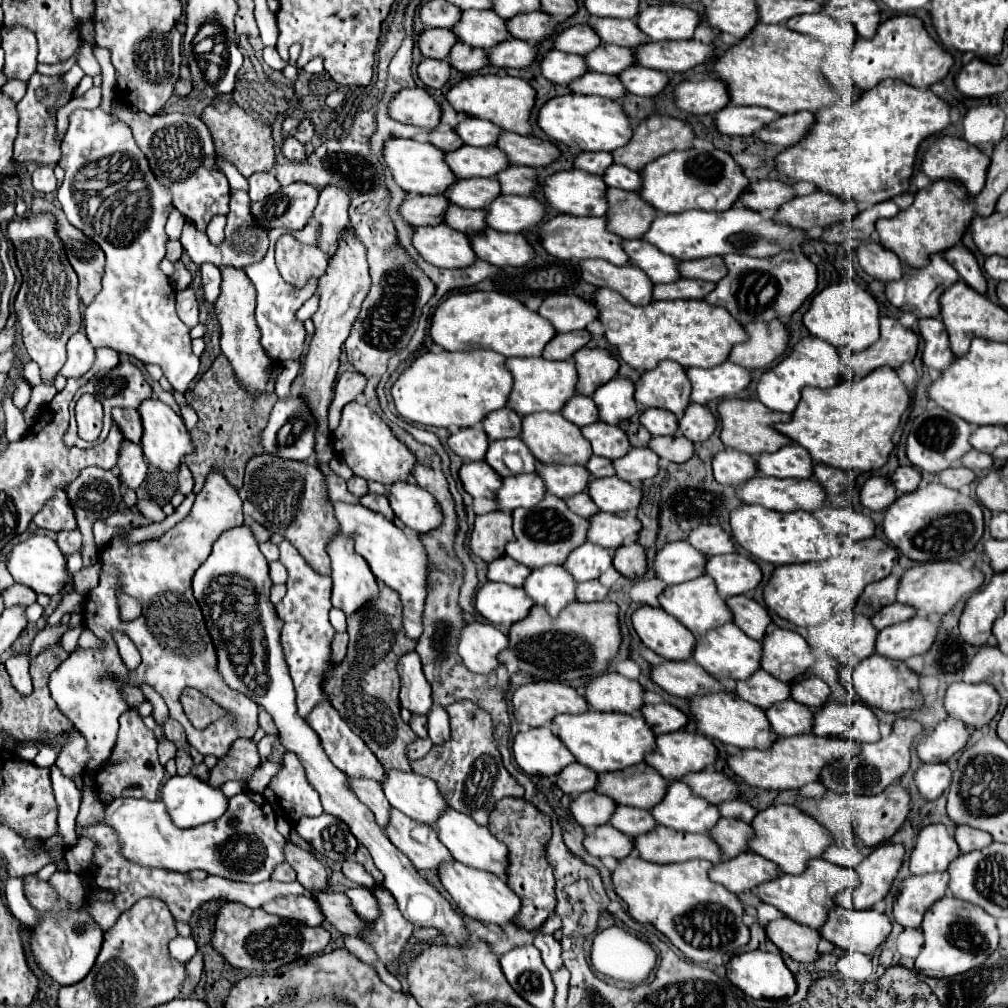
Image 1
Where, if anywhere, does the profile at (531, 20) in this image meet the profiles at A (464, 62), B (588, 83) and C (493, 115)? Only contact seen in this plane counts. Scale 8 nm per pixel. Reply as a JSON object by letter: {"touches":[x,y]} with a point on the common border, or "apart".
{"A":"apart","B":"apart","C":"apart"}

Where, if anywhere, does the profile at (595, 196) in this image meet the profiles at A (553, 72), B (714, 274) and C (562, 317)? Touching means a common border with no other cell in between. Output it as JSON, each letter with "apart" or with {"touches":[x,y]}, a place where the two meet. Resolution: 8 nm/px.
{"A":"apart","B":"apart","C":"apart"}

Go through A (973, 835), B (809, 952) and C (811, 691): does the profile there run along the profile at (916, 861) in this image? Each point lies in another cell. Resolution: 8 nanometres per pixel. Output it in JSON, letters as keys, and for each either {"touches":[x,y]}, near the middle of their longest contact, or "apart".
{"A":{"touches":[955,841]},"B":"apart","C":"apart"}

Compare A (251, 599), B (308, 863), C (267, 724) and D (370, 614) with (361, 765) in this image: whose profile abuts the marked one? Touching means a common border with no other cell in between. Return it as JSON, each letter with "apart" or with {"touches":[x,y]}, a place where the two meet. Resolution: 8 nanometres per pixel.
{"A":{"touches":[324,749]},"B":"apart","C":"apart","D":{"touches":[354,732]}}

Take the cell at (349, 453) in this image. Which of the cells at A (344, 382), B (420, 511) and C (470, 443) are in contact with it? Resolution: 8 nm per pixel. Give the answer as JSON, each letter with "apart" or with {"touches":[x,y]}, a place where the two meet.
{"A":{"touches":[340,415]},"B":{"touches":[396,481]},"C":"apart"}

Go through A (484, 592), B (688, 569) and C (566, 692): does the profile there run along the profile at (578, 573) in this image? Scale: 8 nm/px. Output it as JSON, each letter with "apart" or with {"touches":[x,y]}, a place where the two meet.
{"A":"apart","B":"apart","C":"apart"}

